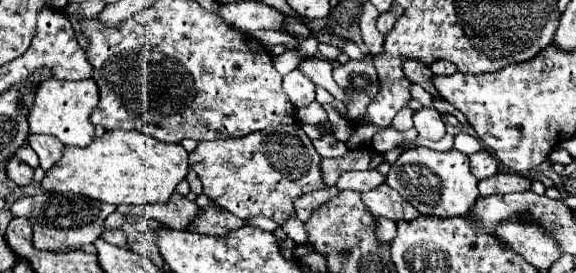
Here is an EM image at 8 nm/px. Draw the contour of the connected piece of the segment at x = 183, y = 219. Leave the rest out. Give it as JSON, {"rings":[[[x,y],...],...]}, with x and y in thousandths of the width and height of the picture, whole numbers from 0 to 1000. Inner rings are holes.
{"rings":[[[307,703],[297,711],[293,740],[286,740],[286,747],[252,747],[252,755],[238,762],[238,777],[255,784],[259,799],[266,799],[276,821],[300,835],[300,842],[321,842],[321,828],[342,791],[342,769],[345,769],[345,755],[339,740],[325,733],[321,718],[314,718]]]}

